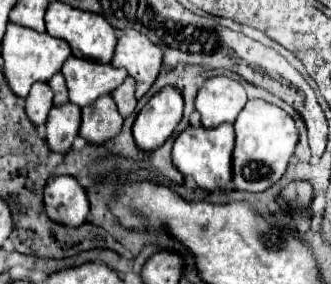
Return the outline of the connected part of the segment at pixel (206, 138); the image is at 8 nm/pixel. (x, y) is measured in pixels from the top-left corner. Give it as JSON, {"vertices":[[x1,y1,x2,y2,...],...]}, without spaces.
{"vertices":[[221,124,219,128,207,130,207,128,185,128,173,144,173,164,175,168,187,176,193,178,195,184,207,192,223,190,231,182,231,152,233,152,233,126]]}

